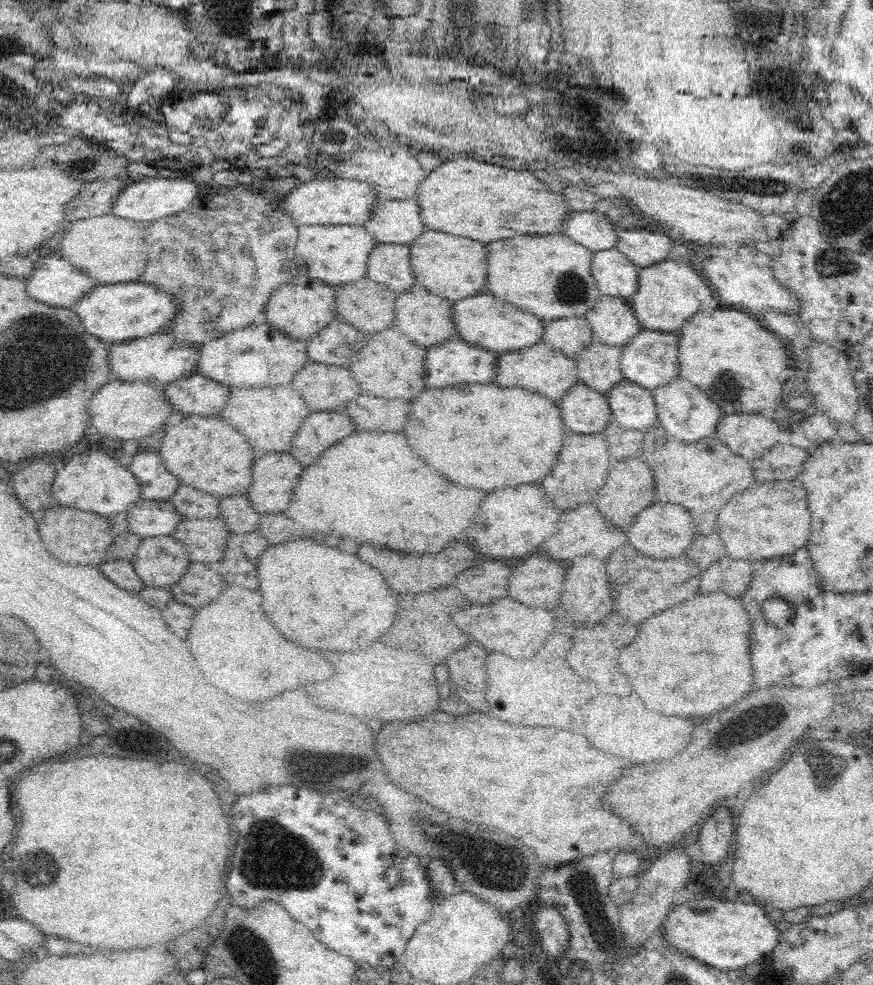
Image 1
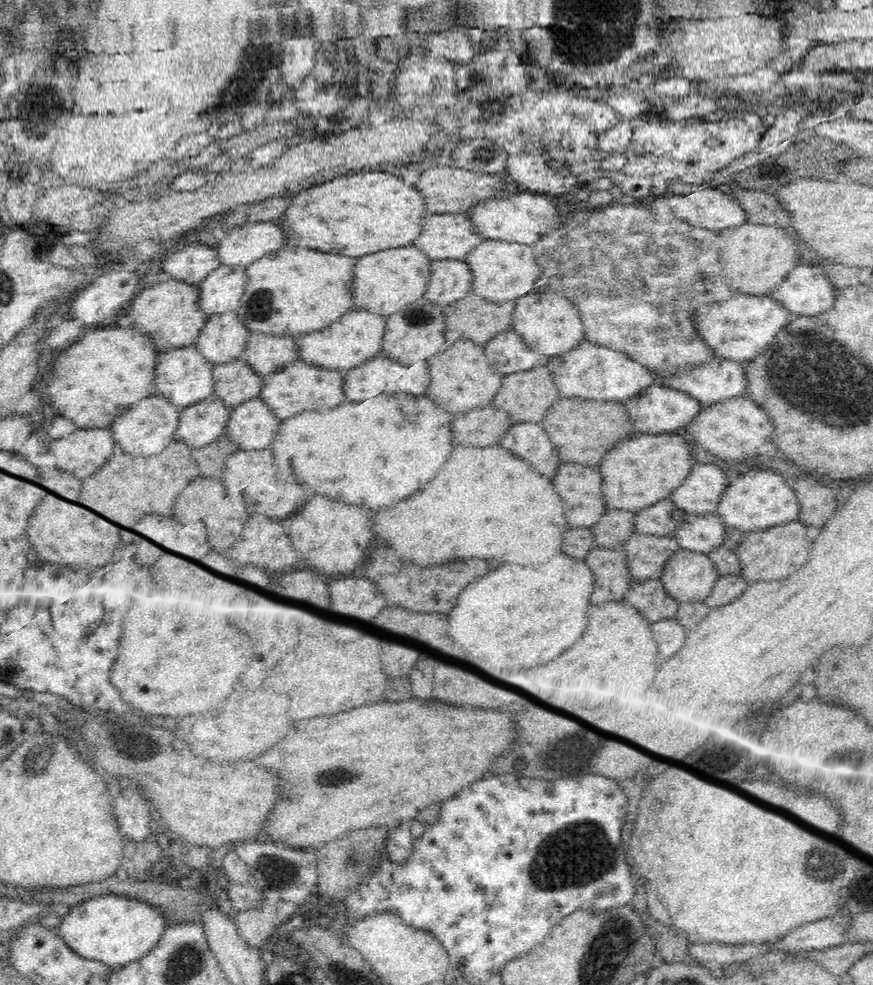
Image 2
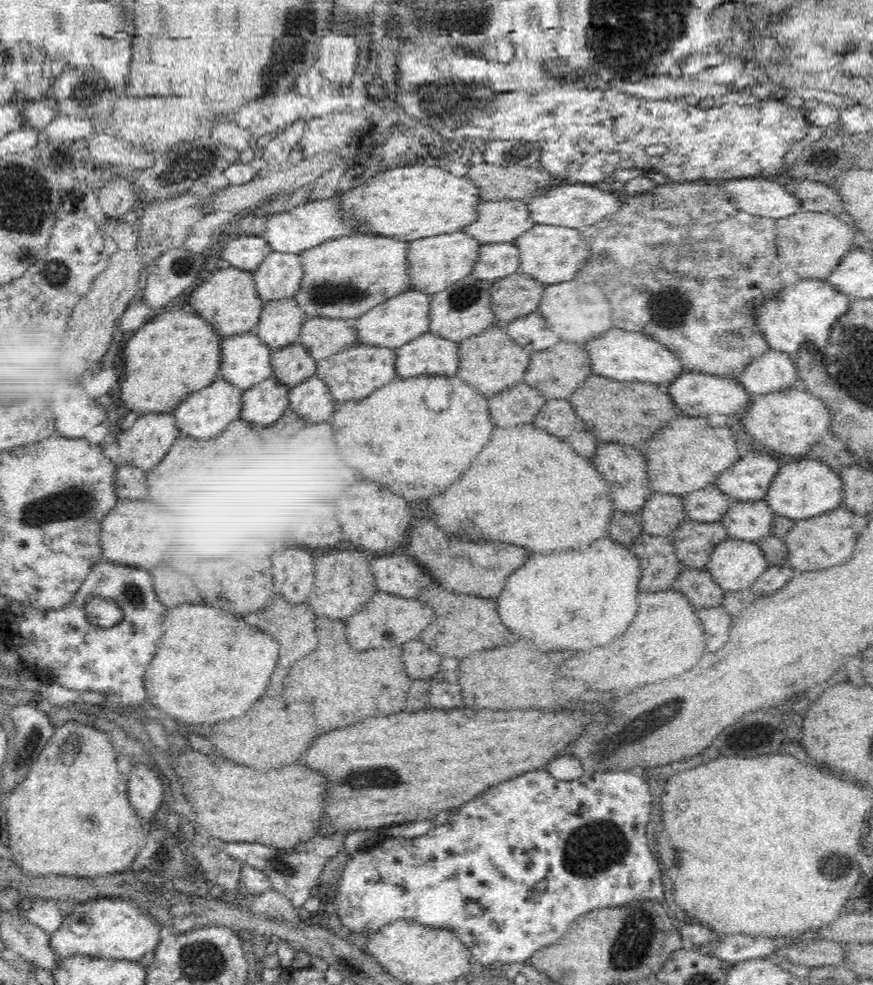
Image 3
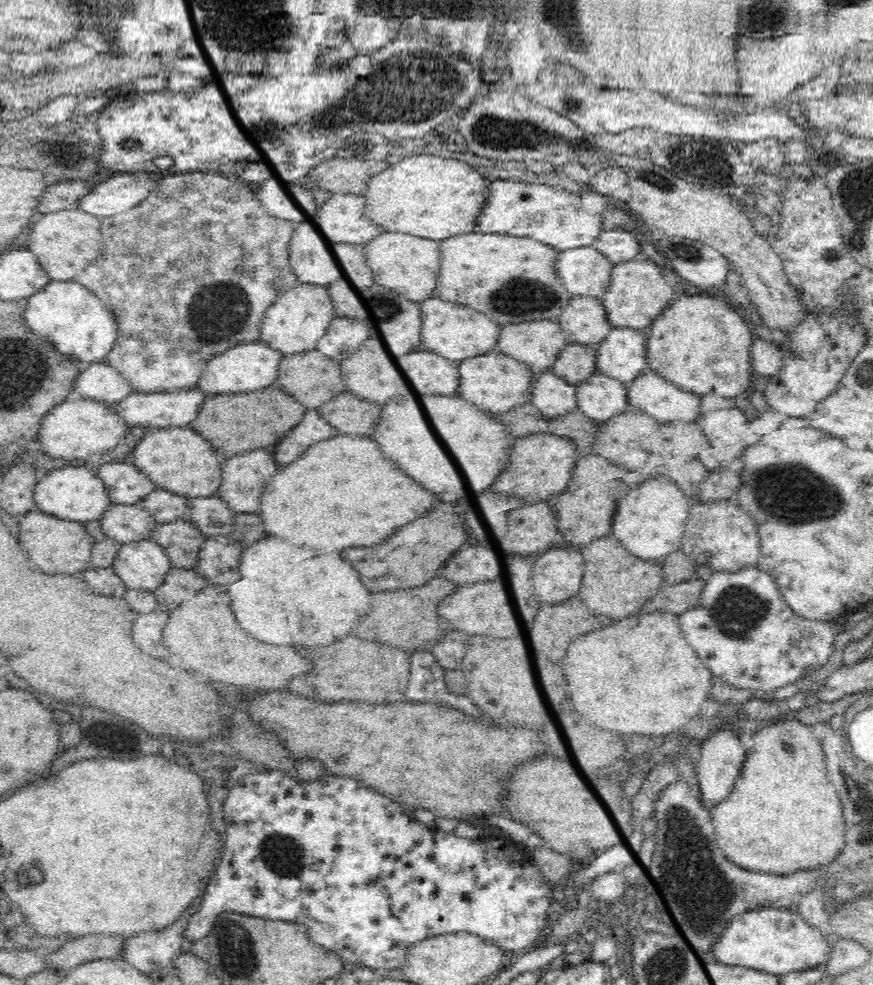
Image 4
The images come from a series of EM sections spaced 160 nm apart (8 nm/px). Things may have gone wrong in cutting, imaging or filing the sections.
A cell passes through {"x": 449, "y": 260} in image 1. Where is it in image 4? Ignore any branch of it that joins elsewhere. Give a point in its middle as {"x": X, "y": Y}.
{"x": 408, "y": 264}

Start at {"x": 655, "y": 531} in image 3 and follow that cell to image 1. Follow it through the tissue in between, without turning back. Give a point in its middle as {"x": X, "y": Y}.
{"x": 238, "y": 512}

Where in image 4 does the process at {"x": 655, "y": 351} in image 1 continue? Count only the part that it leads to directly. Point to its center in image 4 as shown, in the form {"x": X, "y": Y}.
{"x": 623, "y": 355}

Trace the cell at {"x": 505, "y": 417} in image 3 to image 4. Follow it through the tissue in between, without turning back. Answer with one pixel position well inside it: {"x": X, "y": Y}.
{"x": 353, "y": 417}

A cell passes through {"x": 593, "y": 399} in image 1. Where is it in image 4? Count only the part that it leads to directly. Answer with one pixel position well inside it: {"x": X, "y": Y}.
{"x": 552, "y": 396}

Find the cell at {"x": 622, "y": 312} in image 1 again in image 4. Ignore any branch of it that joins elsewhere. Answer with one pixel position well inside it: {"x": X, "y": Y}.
{"x": 583, "y": 320}

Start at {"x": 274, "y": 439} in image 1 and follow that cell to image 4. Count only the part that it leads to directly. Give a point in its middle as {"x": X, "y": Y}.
{"x": 235, "y": 422}

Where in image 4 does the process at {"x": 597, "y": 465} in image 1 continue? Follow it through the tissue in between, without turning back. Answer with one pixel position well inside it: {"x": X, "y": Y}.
{"x": 540, "y": 465}

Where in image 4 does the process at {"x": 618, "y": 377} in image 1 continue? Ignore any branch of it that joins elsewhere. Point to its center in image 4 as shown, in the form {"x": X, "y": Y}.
{"x": 576, "y": 363}

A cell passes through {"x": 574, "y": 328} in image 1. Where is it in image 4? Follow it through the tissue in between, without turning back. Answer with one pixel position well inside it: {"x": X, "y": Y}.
{"x": 539, "y": 343}

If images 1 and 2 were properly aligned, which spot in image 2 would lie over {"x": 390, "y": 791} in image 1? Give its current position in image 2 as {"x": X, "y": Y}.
{"x": 465, "y": 787}

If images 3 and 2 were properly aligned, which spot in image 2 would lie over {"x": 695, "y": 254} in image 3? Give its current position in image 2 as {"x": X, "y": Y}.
{"x": 663, "y": 268}

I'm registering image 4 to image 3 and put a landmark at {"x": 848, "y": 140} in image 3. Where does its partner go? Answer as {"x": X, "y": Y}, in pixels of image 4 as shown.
{"x": 48, "y": 137}

